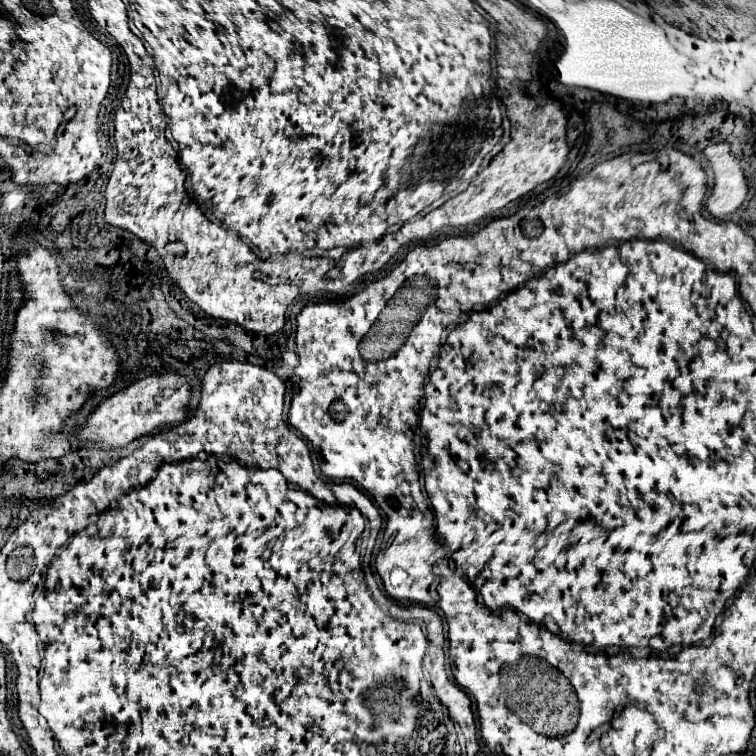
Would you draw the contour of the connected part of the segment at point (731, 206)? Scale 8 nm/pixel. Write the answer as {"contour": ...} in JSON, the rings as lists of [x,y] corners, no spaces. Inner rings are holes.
{"contour":[[[727,142],[707,146],[703,154],[711,162],[715,174],[715,186],[705,206],[711,216],[725,218],[741,208],[749,192],[749,182]]]}

